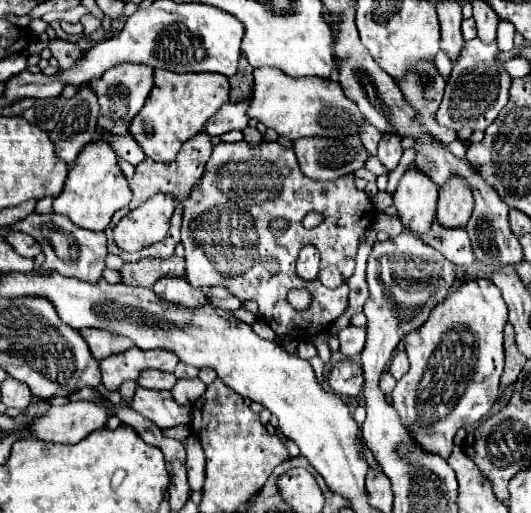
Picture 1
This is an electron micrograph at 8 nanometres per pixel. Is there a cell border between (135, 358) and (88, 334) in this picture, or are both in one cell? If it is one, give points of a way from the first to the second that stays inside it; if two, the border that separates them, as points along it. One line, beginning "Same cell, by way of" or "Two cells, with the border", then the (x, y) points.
Two cells, with the border (100, 362), (102, 359), (106, 359), (106, 357), (125, 353), (126, 351), (133, 349), (135, 346)

